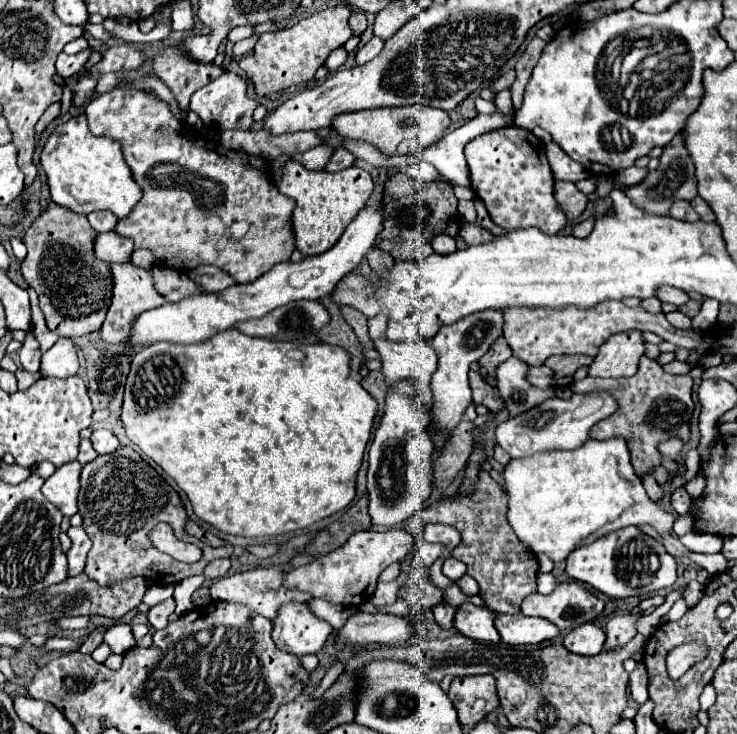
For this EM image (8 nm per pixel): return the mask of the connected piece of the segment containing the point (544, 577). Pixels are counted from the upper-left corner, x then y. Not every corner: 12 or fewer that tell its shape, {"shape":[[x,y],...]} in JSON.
{"shape":[[538,573],[538,593],[548,595],[556,587],[550,573]]}

